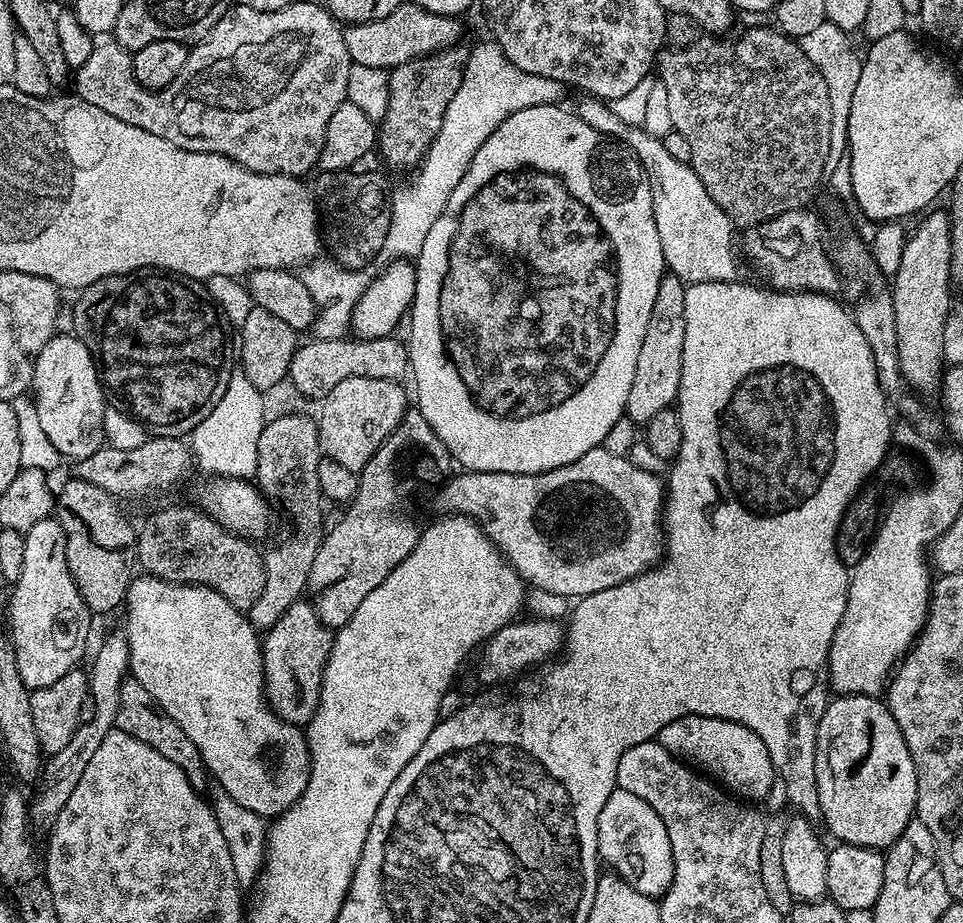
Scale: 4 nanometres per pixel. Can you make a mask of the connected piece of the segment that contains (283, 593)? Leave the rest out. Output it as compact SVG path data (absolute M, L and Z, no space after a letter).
M292 412L289 416L276 416L267 421L258 438L258 462L256 463L255 483L262 489L269 501L275 502L284 512L288 512L288 520L292 523L292 533L284 536L272 549L264 552L264 565L266 566L266 586L262 586L262 594L254 606L246 609L246 615L257 630L267 630L286 614L294 602L305 595L310 569L314 567L314 554L318 554L318 546L324 541L326 523L324 524L324 508L320 487L318 486L318 462L322 455L320 446L320 429L317 421L308 416L299 416Z

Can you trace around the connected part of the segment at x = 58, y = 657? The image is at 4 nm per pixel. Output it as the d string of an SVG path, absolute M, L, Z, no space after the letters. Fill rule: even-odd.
M55 518L34 522L23 535L22 574L10 588L12 601L8 604L8 624L12 627L10 639L16 651L18 674L22 674L22 682L31 690L54 686L62 674L81 663L93 617L70 574L66 562L66 534L60 523Z

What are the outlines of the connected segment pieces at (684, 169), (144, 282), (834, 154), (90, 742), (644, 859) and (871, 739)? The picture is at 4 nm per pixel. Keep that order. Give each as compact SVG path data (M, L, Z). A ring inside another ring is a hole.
M587 94L579 97L574 111L586 126L594 126L604 136L620 141L625 148L631 148L633 156L644 168L650 182L650 194L654 206L654 226L658 226L658 242L662 242L664 267L673 276L683 280L685 285L698 282L735 281L736 252L732 249L732 220L706 194L706 186L694 174L691 164L678 162L666 151L663 139L646 134L643 126L627 124L612 112L609 103L597 100Z
M141 270L102 278L91 284L89 288L79 289L77 296L80 297L77 298L76 305L72 308L71 331L91 350L93 357L98 358L98 368L102 373L103 383L106 385L111 399L112 396L116 399L115 407L131 416L143 428L147 428L152 436L187 437L196 429L198 422L202 422L202 418L206 418L206 414L210 414L210 410L214 410L214 406L218 406L218 402L222 402L222 394L225 393L234 368L234 358L233 355L232 358L230 356L230 344L227 336L230 326L224 317L224 311L214 302L205 281L195 280L189 276L177 276L174 272L163 270Z
M827 20L809 34L799 37L798 43L806 58L818 67L818 72L825 79L826 88L830 99L830 149L826 158L825 173L830 173L840 160L847 157L848 151L848 126L850 107L853 105L855 87L861 77L863 64L860 54L856 54L847 34L835 21Z
M123 631L110 633L101 642L100 649L92 660L92 668L90 667L88 672L88 695L92 717L83 721L78 730L74 730L74 738L70 738L70 742L62 750L58 750L58 754L47 757L38 781L40 793L34 798L31 797L28 806L28 818L33 829L51 829L58 814L62 814L62 806L70 802L70 794L74 794L74 786L78 786L82 773L86 771L86 765L90 762L90 757L97 752L98 745L104 741L106 734L110 734L116 728L122 682L130 676L129 662L130 650L127 635Z
M616 787L606 798L602 814L598 814L598 856L609 864L615 875L627 880L638 894L653 898L664 895L674 878L674 858L670 850L670 834L658 814L638 794Z
M841 695L829 699L818 722L816 755L812 758L812 767L817 779L818 805L821 806L819 819L828 827L833 841L887 850L915 817L918 782L914 758L910 758L910 750L906 750L906 738L902 738L902 730L898 730L898 722L894 722L894 714L890 714L883 699Z

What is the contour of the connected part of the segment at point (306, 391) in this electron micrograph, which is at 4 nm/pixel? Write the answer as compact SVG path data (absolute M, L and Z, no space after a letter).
M395 335L374 338L373 340L361 340L359 338L345 338L343 340L317 340L309 339L309 344L301 343L296 349L294 358L288 367L287 379L304 396L316 396L323 398L327 392L334 390L338 382L346 378L382 378L383 380L403 381L409 375L408 346L403 339L396 340Z

